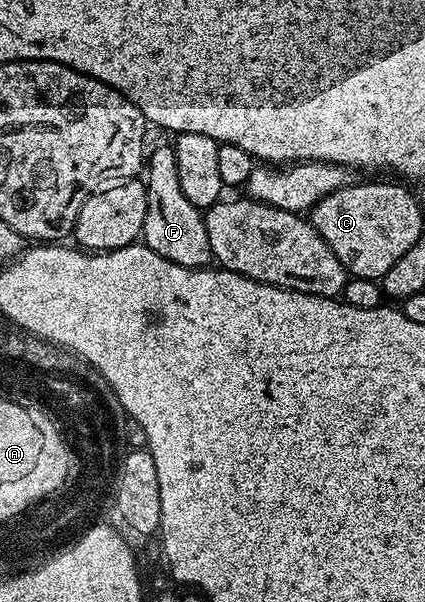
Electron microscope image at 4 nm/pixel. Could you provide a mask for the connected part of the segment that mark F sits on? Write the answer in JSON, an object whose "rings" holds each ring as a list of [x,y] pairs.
{"rings":[[[166,143],[166,145],[158,145],[153,149],[154,146],[148,153],[150,181],[145,182],[148,211],[144,215],[141,240],[149,249],[156,251],[156,255],[160,255],[180,267],[207,268],[214,261],[214,256],[208,243],[206,219],[203,210],[188,203],[188,199],[184,199],[184,191],[180,191],[174,146]]]}

